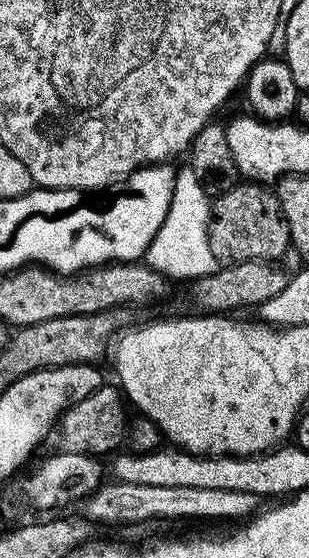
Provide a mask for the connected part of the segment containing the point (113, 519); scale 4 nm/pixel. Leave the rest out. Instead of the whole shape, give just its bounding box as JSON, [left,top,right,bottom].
[78,479,262,525]

